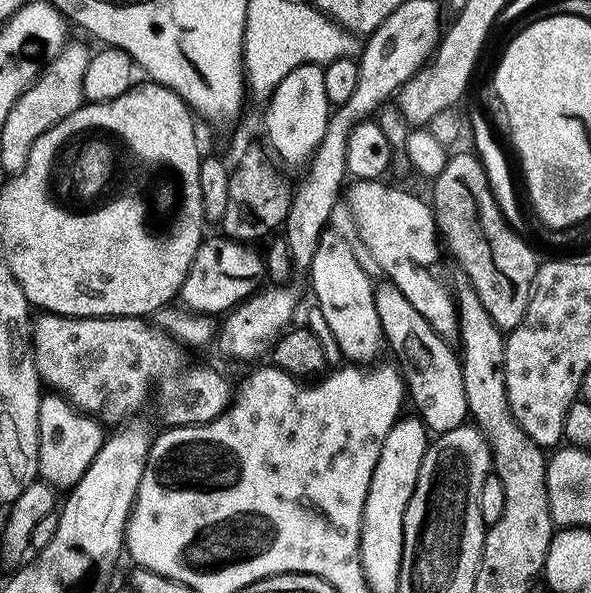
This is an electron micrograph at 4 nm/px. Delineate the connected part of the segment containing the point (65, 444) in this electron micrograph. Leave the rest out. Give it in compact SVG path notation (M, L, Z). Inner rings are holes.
M48 393L40 400L40 474L39 478L50 487L71 489L82 478L94 461L105 436L79 435L76 430L86 422L67 399L56 393Z

